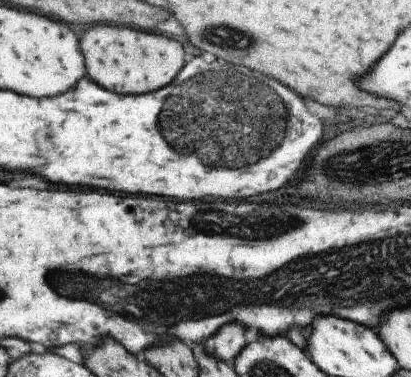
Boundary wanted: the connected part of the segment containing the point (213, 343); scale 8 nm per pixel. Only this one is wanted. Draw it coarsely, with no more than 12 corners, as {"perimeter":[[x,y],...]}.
{"perimeter":[[226,323],[202,347],[218,361],[232,361],[254,335]]}

